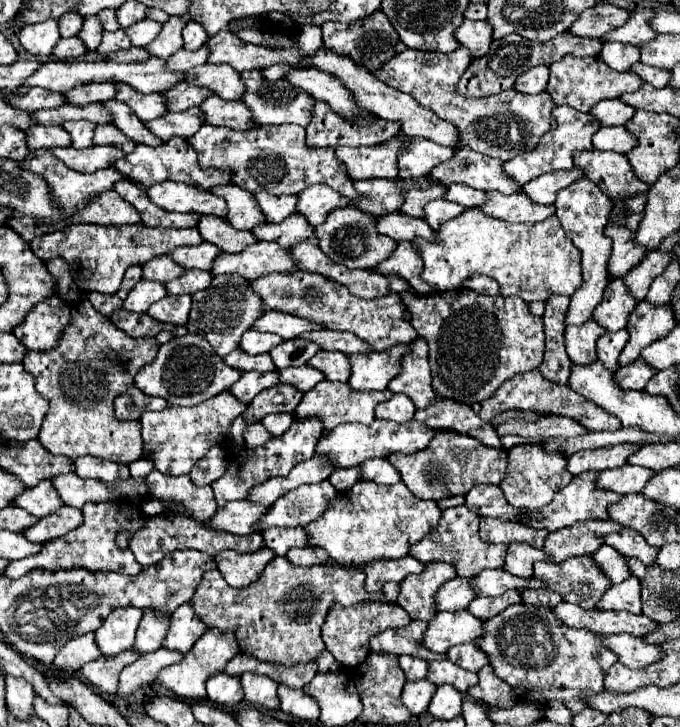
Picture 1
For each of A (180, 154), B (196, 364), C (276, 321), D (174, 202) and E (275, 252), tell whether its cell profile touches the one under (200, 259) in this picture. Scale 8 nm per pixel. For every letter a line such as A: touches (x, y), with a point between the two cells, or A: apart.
A: apart
B: apart
C: apart
D: apart
E: touches (215, 259)

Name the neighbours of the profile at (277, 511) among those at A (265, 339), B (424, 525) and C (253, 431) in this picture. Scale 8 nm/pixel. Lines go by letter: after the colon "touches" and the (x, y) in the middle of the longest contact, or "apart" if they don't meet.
A: apart
B: touches (324, 512)
C: apart

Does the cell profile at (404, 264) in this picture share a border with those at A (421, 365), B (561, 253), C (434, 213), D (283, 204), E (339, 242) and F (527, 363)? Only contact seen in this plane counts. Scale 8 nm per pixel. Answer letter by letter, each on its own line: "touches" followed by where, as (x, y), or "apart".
A: apart
B: touches (423, 267)
C: apart
D: apart
E: touches (389, 257)
F: touches (423, 295)

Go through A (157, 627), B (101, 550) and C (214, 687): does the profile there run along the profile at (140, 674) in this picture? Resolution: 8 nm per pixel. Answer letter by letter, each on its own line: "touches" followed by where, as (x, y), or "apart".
A: touches (152, 651)
B: apart
C: apart

